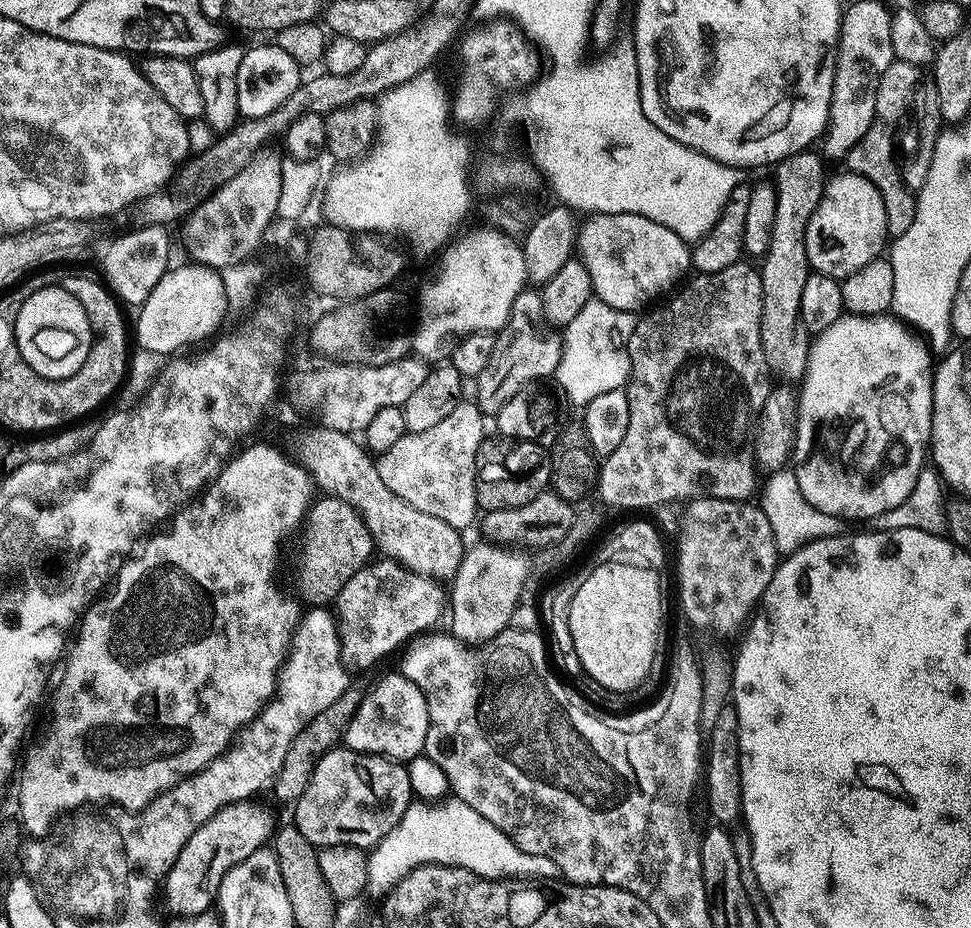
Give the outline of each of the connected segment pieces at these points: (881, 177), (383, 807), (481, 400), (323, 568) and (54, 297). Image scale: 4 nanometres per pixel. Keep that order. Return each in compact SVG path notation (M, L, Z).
M895 58L890 62L890 66L886 66L886 70L882 70L882 78L878 82L878 90L876 91L874 122L870 126L870 130L866 130L866 134L862 134L862 142L858 142L858 146L854 146L854 150L850 150L850 154L846 158L847 171L858 174L870 182L874 182L878 194L882 194L882 206L886 206L886 226L888 227L889 237L892 238L906 234L907 228L914 222L914 214L916 213L916 192L909 188L908 183L904 180L904 173L901 165L898 163L898 156L896 160L896 148L892 143L895 142L896 136L898 140L896 123L899 120L901 123L905 119L910 94L919 86L921 79L921 68L914 66L910 62L902 62Z
M337 746L314 766L306 790L294 801L294 823L317 850L342 844L371 850L398 827L413 801L410 774L403 763Z
M525 290L514 298L514 306L510 306L508 321L495 333L494 351L482 374L475 377L476 396L474 402L485 414L495 414L514 398L514 394L525 391L531 380L540 380L543 376L551 377L560 361L560 345L562 336L551 324L544 321L540 293L536 290Z
M321 495L309 507L302 521L300 534L300 557L296 560L296 588L305 600L305 605L331 605L342 586L346 586L346 582L350 582L355 572L373 559L372 535L366 530L364 520L355 508L342 502L337 496L325 495Z
M61 286L38 289L22 302L16 319L16 348L37 374L48 379L70 378L87 360L92 334L86 311Z

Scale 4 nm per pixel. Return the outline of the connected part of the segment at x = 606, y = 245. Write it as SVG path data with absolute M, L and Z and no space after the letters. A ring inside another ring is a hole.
M598 212L585 220L588 221L579 225L574 252L590 276L599 303L636 314L663 297L671 284L679 285L685 279L684 271L689 271L692 253L686 241L666 226L650 222L650 218L642 218L642 214Z

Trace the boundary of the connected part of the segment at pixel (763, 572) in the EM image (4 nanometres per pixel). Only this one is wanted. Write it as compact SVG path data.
M701 494L689 499L686 506L684 525L680 528L680 553L676 556L680 608L685 618L700 628L732 628L744 615L749 615L753 606L759 605L766 586L770 586L770 578L776 573L778 553L770 518L766 518L759 503L748 500L723 500Z

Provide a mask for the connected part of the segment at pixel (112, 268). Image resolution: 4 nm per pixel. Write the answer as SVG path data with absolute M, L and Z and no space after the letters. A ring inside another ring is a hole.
M140 224L133 232L124 232L121 236L116 236L108 244L108 249L104 252L104 276L103 283L108 291L112 293L121 305L141 306L150 297L150 292L159 280L170 269L168 259L172 256L172 240L168 237L169 229L162 224Z

